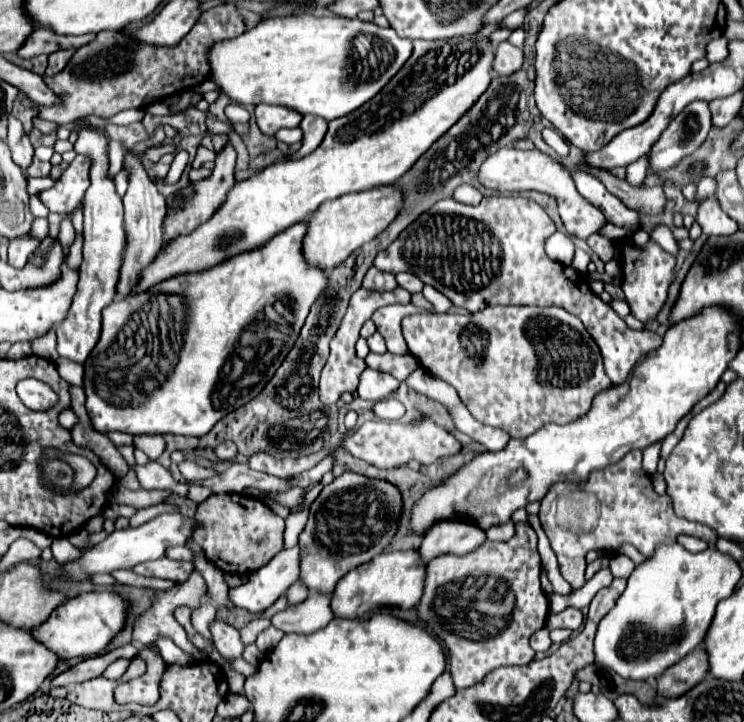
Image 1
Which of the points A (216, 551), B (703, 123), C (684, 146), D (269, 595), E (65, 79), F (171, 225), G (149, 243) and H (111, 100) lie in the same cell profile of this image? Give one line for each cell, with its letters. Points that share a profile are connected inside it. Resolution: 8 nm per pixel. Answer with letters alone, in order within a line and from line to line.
A
B C
D
E H
F
G

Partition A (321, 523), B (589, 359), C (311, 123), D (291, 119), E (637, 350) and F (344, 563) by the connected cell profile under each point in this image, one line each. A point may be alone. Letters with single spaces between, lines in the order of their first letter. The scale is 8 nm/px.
A F
B
C
D
E

